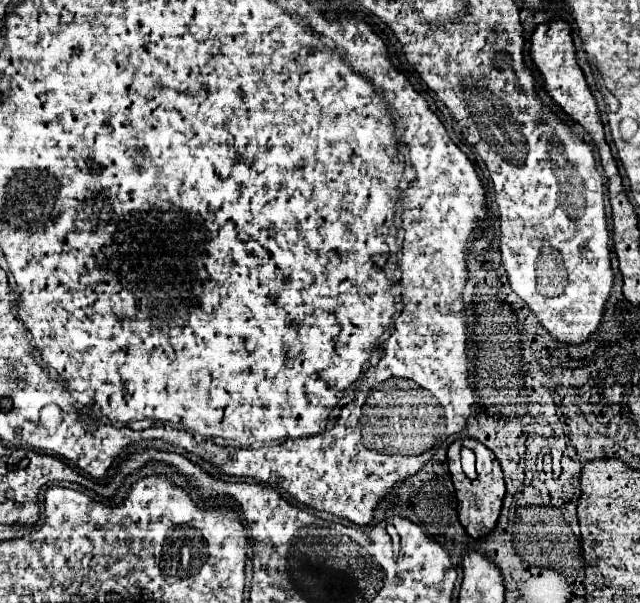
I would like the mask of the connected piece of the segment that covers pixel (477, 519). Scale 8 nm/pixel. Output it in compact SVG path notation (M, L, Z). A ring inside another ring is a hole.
M464 437L464 439L456 439L448 447L448 467L450 467L452 481L454 481L456 495L458 495L460 523L464 525L464 529L468 531L468 535L474 537L474 539L488 535L494 529L496 521L498 521L500 507L502 507L502 497L506 493L502 469L500 469L500 463L498 463L496 455L486 445L482 445L478 439ZM460 447L468 447L468 449L474 451L474 455L476 455L476 479L468 479L466 473L462 471L462 465L460 465Z

